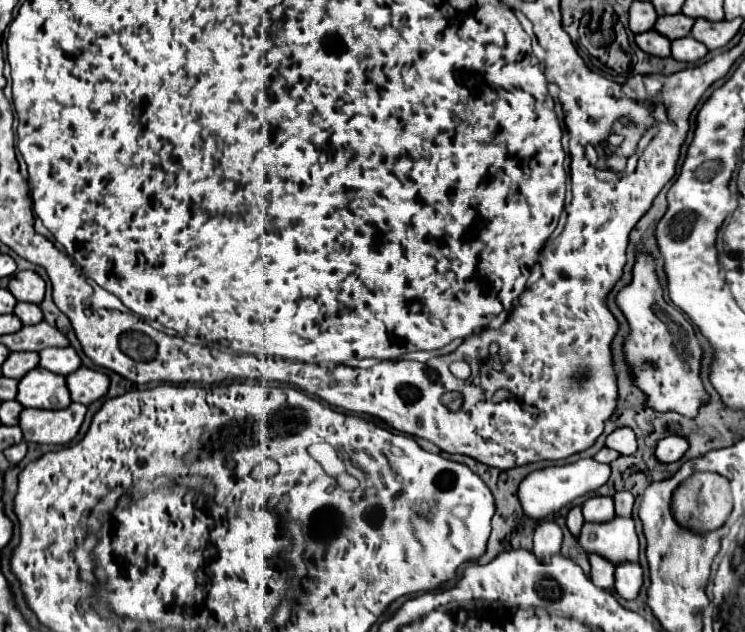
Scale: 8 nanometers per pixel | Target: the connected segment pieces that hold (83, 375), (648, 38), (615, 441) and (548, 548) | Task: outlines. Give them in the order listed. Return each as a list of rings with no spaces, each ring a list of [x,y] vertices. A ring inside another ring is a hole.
[[[80,366],[76,372],[66,376],[66,384],[72,394],[72,402],[80,402],[80,404],[88,406],[108,392],[110,380],[106,374],[102,374],[98,370]]]
[[[656,30],[642,32],[634,40],[640,46],[640,50],[644,50],[650,56],[662,56],[662,58],[670,56],[670,40],[666,40],[666,36],[658,34]]]
[[[618,428],[606,438],[606,448],[612,448],[612,450],[620,452],[622,456],[632,456],[638,448],[636,436],[630,428]]]
[[[544,520],[544,522],[540,522],[536,526],[532,554],[538,556],[538,560],[548,562],[550,556],[560,552],[560,544],[562,544],[562,530],[560,530],[560,526],[556,522]]]

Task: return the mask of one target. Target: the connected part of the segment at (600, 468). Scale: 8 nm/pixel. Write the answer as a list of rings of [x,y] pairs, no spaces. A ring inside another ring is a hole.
[[[594,458],[588,460],[578,460],[574,464],[566,464],[566,466],[550,466],[544,470],[536,470],[532,474],[528,474],[518,488],[518,500],[522,506],[522,512],[528,518],[534,520],[542,520],[554,512],[558,512],[560,508],[568,506],[572,500],[592,494],[596,492],[600,486],[604,486],[610,478],[610,466],[608,464],[600,464]]]

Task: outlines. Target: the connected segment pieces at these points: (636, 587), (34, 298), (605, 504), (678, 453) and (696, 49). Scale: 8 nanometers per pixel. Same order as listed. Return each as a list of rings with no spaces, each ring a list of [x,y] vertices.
[[[618,564],[614,570],[614,588],[618,592],[618,596],[622,596],[624,600],[634,600],[640,592],[642,586],[642,568],[640,564]]]
[[[18,272],[12,276],[8,290],[16,296],[18,302],[40,304],[44,298],[44,280],[36,272]]]
[[[608,496],[588,498],[582,504],[582,514],[584,514],[586,522],[590,522],[590,520],[612,520],[616,516],[614,514],[614,500]]]
[[[666,436],[656,446],[656,458],[664,464],[670,464],[680,460],[686,450],[688,450],[688,442],[682,436]]]
[[[692,36],[678,38],[672,42],[672,58],[678,62],[698,62],[706,54],[708,54],[706,46],[698,44],[698,40],[694,40]]]

